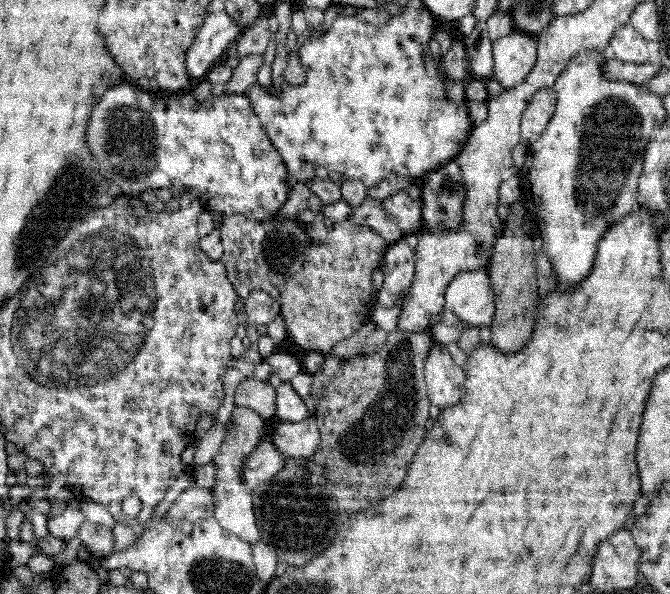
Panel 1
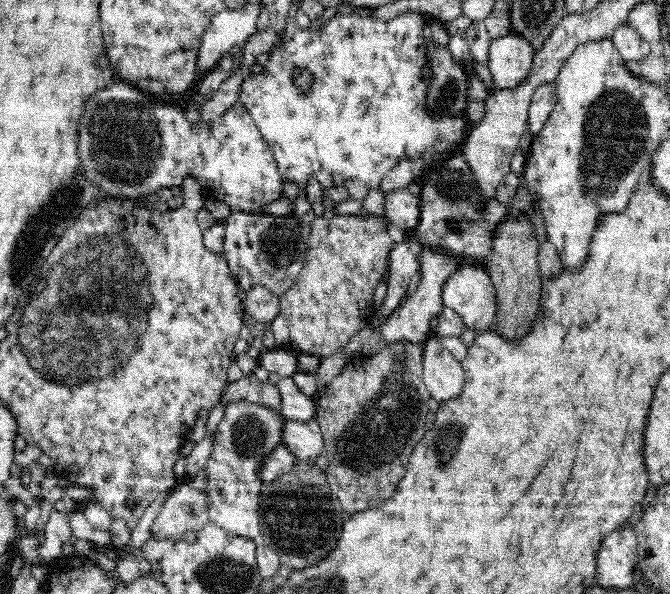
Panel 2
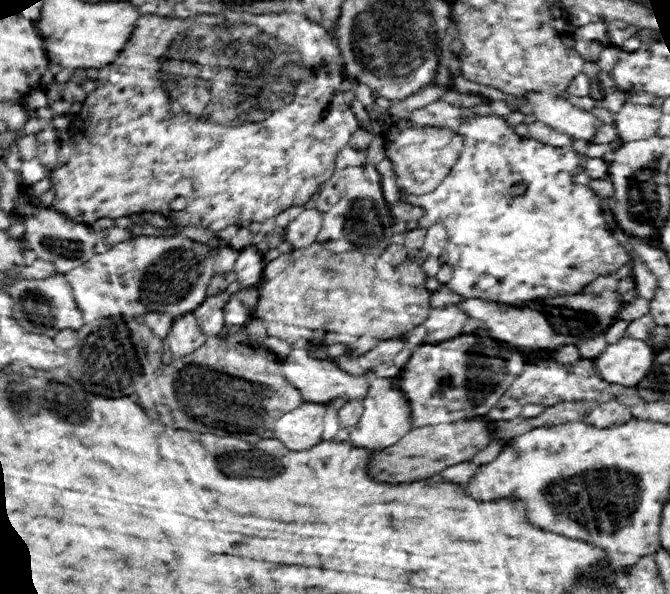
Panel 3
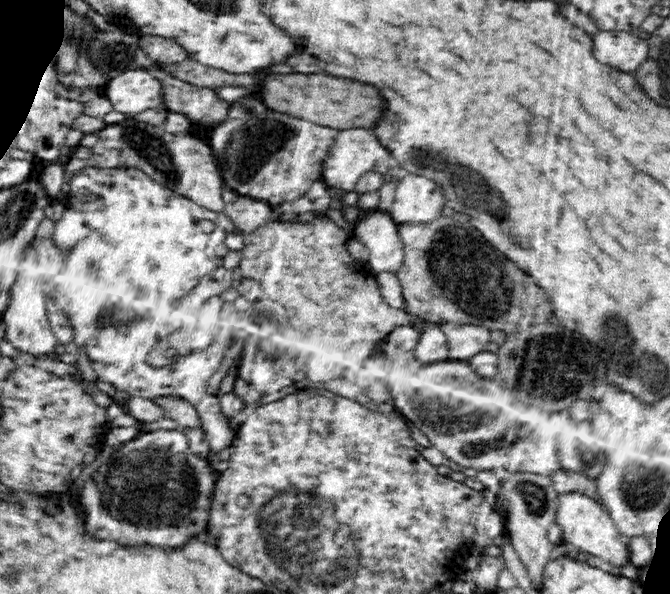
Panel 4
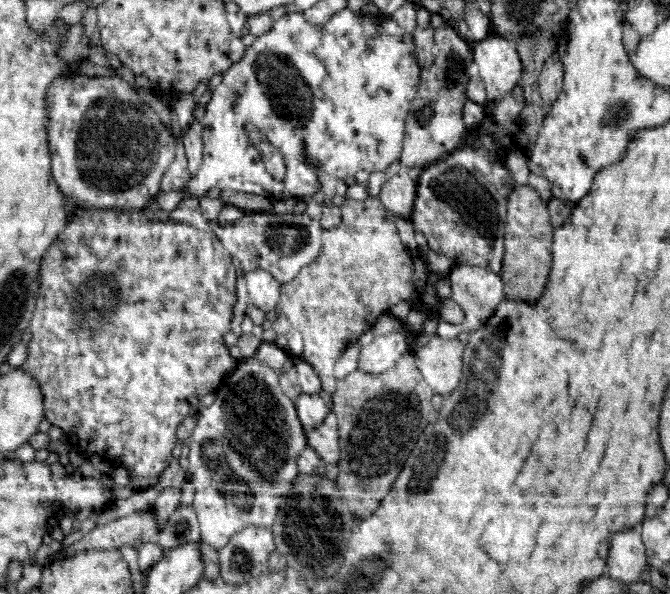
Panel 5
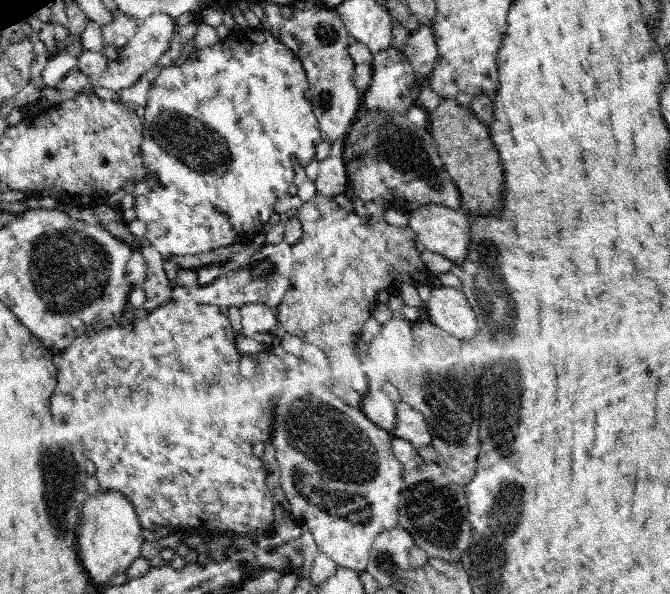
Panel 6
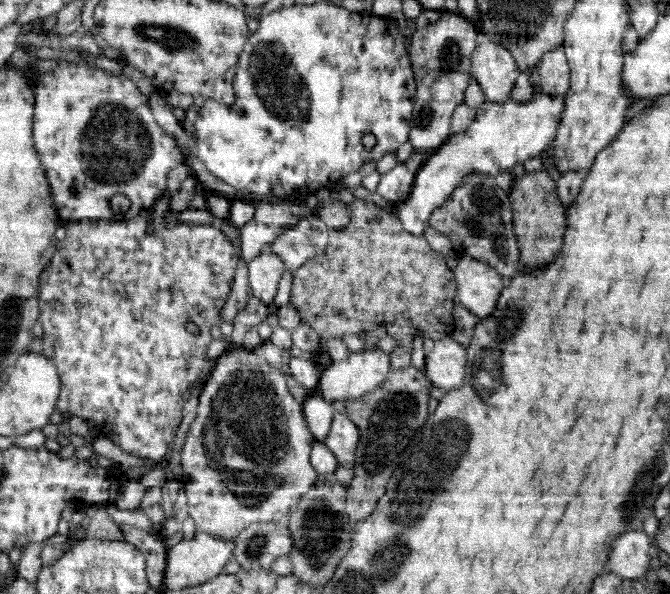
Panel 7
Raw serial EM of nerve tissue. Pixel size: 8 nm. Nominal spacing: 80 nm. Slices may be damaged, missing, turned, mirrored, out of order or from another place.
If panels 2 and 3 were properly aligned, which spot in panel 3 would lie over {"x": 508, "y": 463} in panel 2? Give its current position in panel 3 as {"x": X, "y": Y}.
{"x": 254, "y": 521}

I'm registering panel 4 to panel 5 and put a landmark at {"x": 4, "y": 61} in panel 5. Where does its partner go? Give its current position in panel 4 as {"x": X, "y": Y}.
{"x": 49, "y": 586}

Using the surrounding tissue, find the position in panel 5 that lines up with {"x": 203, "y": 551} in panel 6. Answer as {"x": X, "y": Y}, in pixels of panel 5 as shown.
{"x": 87, "y": 461}

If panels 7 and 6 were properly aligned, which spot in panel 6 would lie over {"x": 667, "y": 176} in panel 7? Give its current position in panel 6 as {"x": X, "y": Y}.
{"x": 565, "y": 35}

